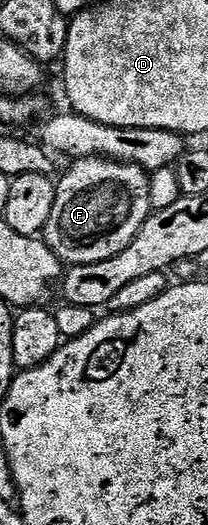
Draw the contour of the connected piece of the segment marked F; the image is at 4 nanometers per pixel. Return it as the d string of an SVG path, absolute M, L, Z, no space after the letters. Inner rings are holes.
M87 156L74 164L56 180L56 202L52 206L52 218L48 218L44 239L49 248L62 260L63 265L95 264L120 254L136 238L140 226L149 218L149 175L140 166L122 164L119 160L107 160L104 156Z

